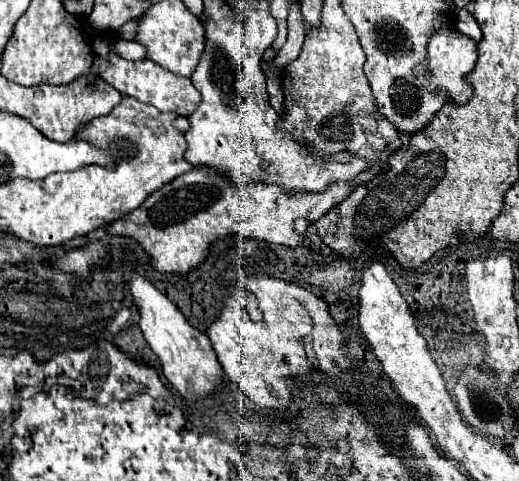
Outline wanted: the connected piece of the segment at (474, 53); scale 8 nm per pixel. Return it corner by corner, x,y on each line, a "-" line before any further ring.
444,25
438,29
427,45
428,65
427,70
430,75
423,73
424,67
417,65
414,68
418,83
429,91
443,90
448,93
447,101
464,104
473,95
473,87
467,83
466,75
470,73
478,59
477,42
462,33
458,33
452,25

